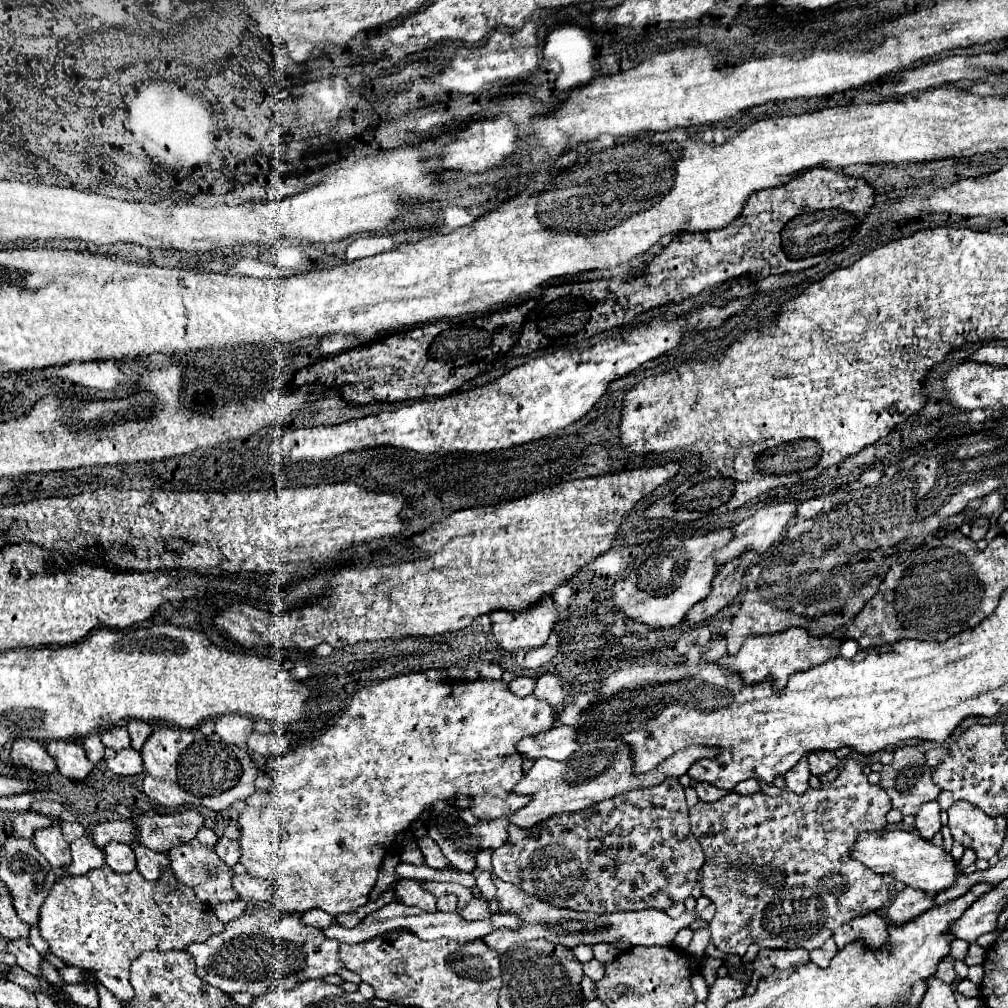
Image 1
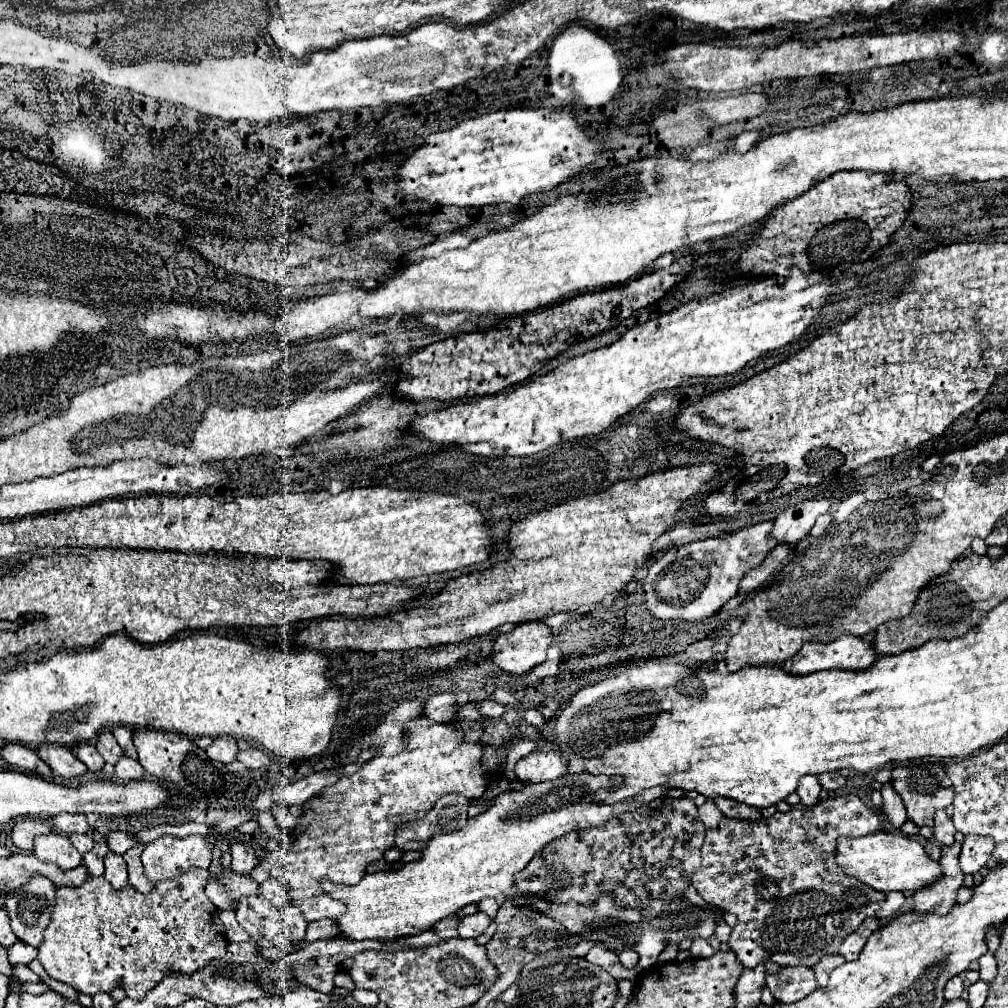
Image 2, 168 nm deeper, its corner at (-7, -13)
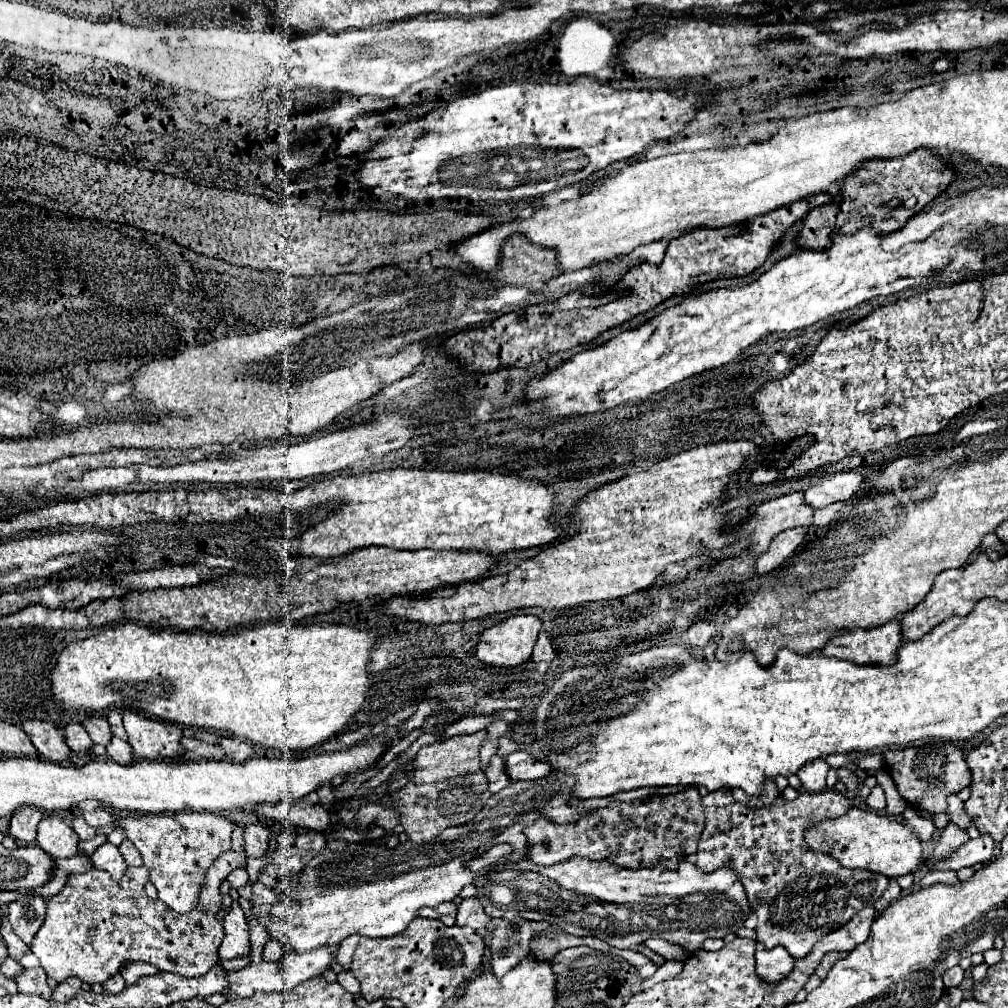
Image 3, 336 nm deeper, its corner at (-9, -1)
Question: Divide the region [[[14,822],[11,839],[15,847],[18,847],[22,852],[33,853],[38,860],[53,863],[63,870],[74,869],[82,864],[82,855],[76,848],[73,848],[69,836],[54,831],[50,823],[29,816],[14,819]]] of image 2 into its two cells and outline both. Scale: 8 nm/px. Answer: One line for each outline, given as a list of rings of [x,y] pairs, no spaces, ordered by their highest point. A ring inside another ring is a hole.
[[[29,816],[14,819],[12,841],[15,847],[26,853],[33,853],[33,841],[37,835],[46,835],[54,831],[50,823]]]
[[[53,831],[37,835],[33,841],[33,854],[40,861],[53,863],[60,869],[74,869],[82,864],[82,855],[73,848],[69,836]]]

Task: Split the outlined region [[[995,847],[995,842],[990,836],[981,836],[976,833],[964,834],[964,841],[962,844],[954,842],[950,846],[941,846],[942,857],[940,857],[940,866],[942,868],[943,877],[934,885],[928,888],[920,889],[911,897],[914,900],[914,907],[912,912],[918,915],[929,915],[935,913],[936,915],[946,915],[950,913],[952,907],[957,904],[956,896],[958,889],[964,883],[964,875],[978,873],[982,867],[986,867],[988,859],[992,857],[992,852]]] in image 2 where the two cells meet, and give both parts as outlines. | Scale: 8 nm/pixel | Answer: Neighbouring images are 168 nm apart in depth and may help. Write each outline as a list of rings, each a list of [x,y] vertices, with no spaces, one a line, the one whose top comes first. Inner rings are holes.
[[[976,833],[964,834],[959,853],[959,864],[964,874],[978,873],[982,867],[986,867],[988,859],[992,857],[995,842],[990,836],[981,836]]]
[[[954,842],[950,846],[941,846],[942,857],[940,866],[943,877],[934,885],[920,889],[911,897],[914,900],[912,912],[918,915],[946,915],[950,913],[952,907],[957,904],[956,896],[958,889],[964,883],[964,872],[961,872],[959,864],[959,853],[961,844]]]

